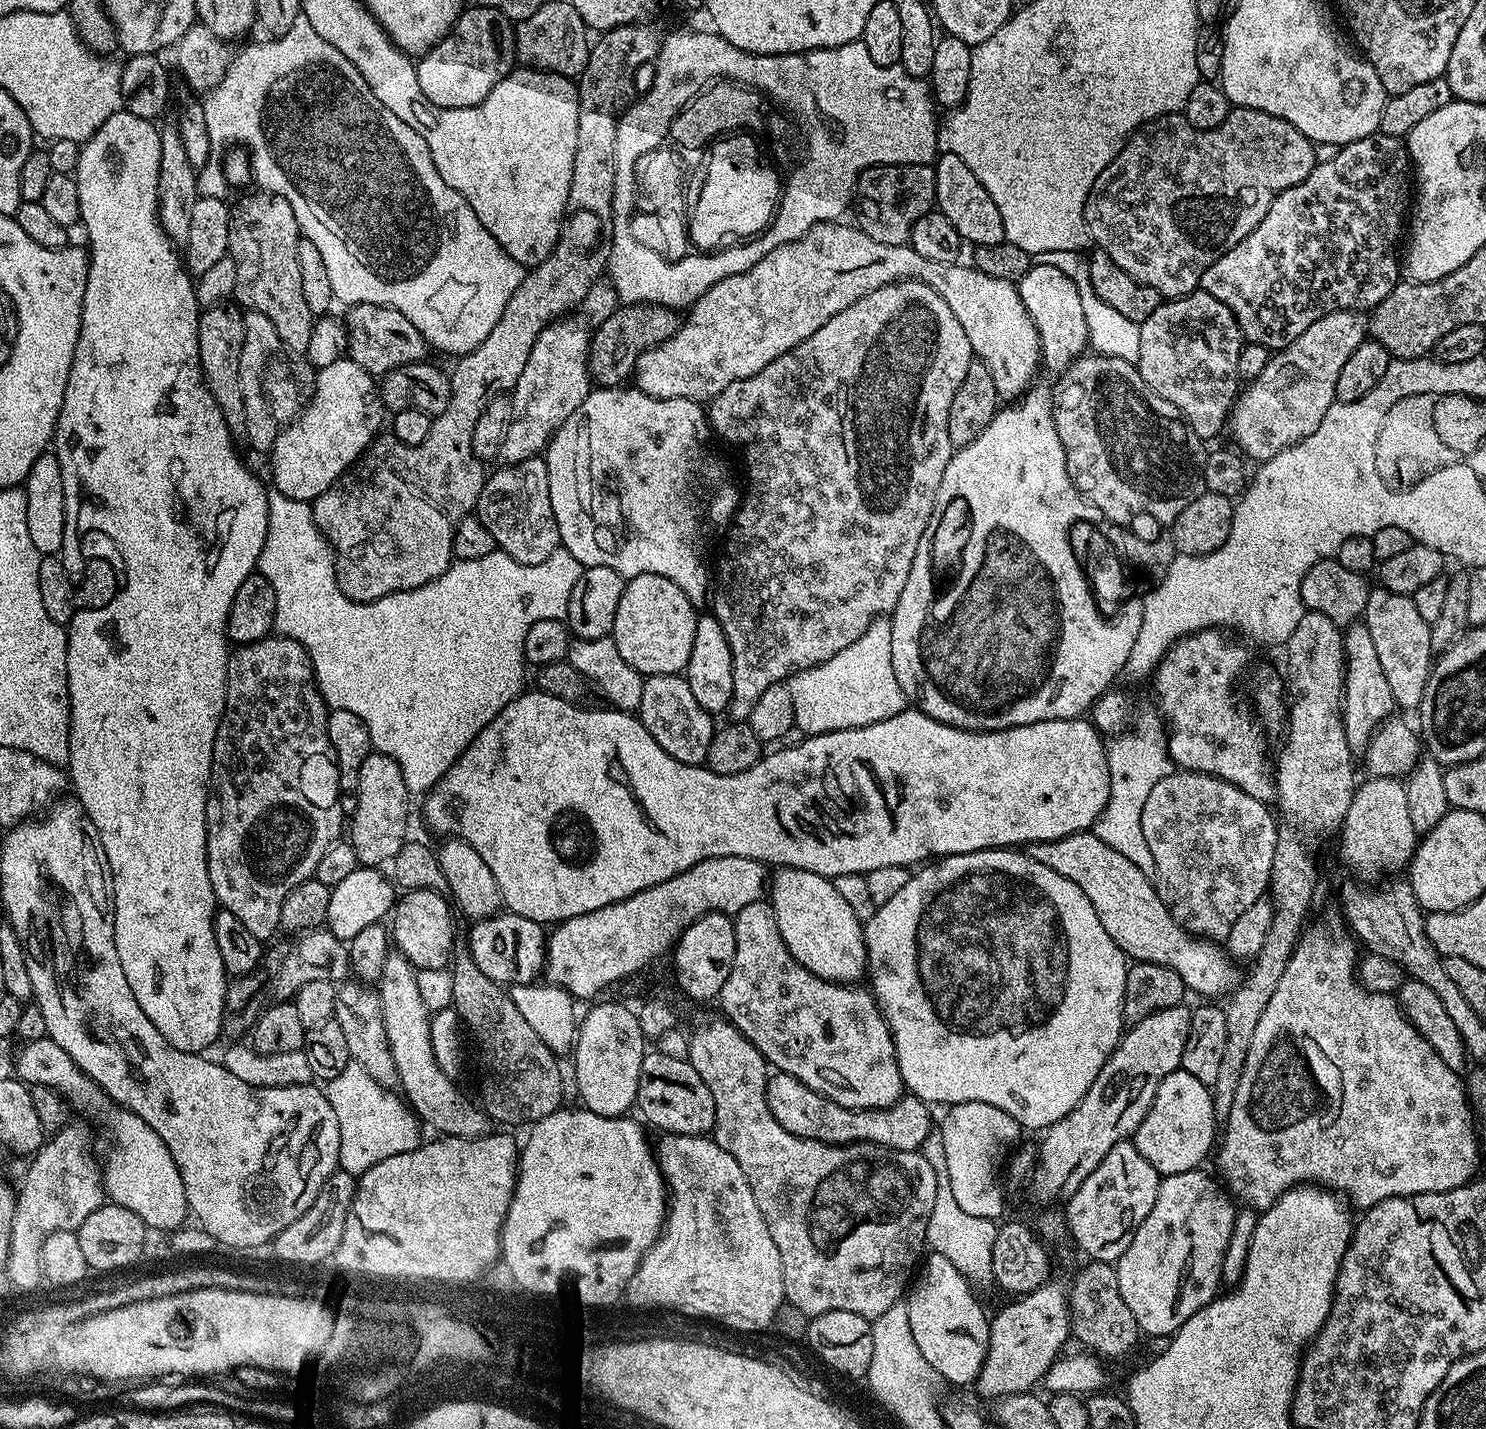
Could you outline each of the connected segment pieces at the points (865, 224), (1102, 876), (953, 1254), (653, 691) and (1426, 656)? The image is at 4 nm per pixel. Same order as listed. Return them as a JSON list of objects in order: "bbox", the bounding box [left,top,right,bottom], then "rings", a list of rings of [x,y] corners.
[{"bbox":[854,164,936,246],"rings":[[[879,164],[873,168],[865,168],[856,180],[854,212],[860,215],[858,227],[874,242],[886,242],[890,246],[907,244],[914,222],[936,208],[936,170],[932,164]]]},{"bbox":[1026,831,1241,998],"rings":[[[1095,831],[1070,834],[1050,842],[1029,844],[1026,855],[1050,870],[1058,870],[1062,878],[1070,878],[1094,906],[1098,922],[1114,938],[1114,946],[1124,951],[1125,957],[1141,964],[1161,964],[1170,970],[1178,970],[1185,989],[1197,992],[1200,998],[1227,997],[1236,991],[1241,979],[1241,969],[1219,943],[1210,939],[1194,938],[1191,932],[1172,917],[1168,907],[1158,898],[1156,885],[1134,862],[1129,862],[1118,850],[1106,846]]]},{"bbox":[922,1130,997,1285],"rings":[[[933,1130],[926,1138],[922,1154],[926,1162],[934,1168],[936,1193],[934,1194],[934,1210],[930,1210],[928,1235],[926,1244],[935,1255],[947,1258],[973,1285],[993,1283],[992,1267],[994,1266],[994,1238],[997,1221],[986,1218],[974,1218],[974,1214],[966,1214],[958,1201],[954,1199],[954,1190],[950,1190],[950,1174],[946,1174],[946,1150],[942,1146],[942,1134]]]},{"bbox":[638,674,714,765],"rings":[[[658,674],[647,677],[642,686],[638,715],[646,730],[650,730],[654,742],[658,742],[658,746],[662,746],[670,758],[683,764],[703,765],[707,761],[714,731],[714,716],[713,713],[702,710],[694,698],[687,675]]]},{"bbox":[1362,586,1434,709],"rings":[[[1379,586],[1369,591],[1362,622],[1370,630],[1370,638],[1374,638],[1378,662],[1382,662],[1386,682],[1390,682],[1390,694],[1394,694],[1397,705],[1401,709],[1419,709],[1428,674],[1434,663],[1432,626],[1426,622],[1426,618],[1418,615],[1411,596],[1394,594]]]}]

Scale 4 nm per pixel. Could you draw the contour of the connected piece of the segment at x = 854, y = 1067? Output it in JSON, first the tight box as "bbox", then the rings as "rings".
{"bbox":[718,899,905,1108],"rings":[[[767,899],[750,902],[734,916],[734,967],[722,986],[718,1005],[725,1017],[764,1055],[776,1072],[785,1072],[847,1108],[889,1108],[905,1095],[892,1035],[871,991],[864,986],[834,984],[815,976],[786,950]]]}

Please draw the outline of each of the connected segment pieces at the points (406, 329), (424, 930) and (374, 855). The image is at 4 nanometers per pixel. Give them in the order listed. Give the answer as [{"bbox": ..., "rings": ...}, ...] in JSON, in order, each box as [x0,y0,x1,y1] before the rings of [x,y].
[{"bbox":[344,303,428,377],"rings":[[[362,303],[353,305],[344,318],[347,330],[347,355],[356,365],[362,366],[375,377],[383,377],[398,366],[421,363],[427,356],[428,345],[418,328],[404,314],[383,304]]]},{"bbox":[390,888,454,968],"rings":[[[413,888],[405,891],[395,901],[390,913],[390,940],[395,951],[401,952],[412,963],[413,968],[442,968],[451,961],[452,949],[452,912],[454,908],[441,893],[425,888]]]},{"bbox":[350,751,410,866],"rings":[[[371,751],[362,762],[358,786],[354,793],[356,808],[350,813],[350,842],[356,851],[357,861],[364,866],[384,866],[392,861],[406,843],[408,832],[408,799],[410,793],[398,762],[386,754]]]}]

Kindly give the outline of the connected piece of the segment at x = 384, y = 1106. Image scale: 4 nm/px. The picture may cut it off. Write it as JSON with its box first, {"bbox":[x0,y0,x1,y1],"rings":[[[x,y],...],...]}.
{"bbox":[326,1063,421,1178],"rings":[[[348,1063],[342,1074],[338,1074],[338,1078],[327,1081],[326,1095],[338,1118],[339,1171],[349,1172],[351,1176],[358,1178],[366,1170],[378,1166],[378,1162],[385,1158],[394,1158],[394,1154],[420,1147],[421,1125],[410,1111],[409,1105],[395,1091],[374,1082],[374,1078],[370,1078],[370,1074],[362,1070],[362,1066]]]}

